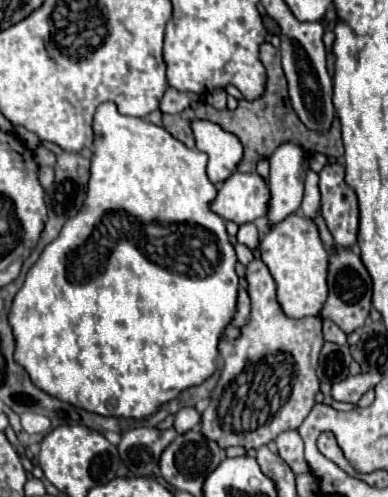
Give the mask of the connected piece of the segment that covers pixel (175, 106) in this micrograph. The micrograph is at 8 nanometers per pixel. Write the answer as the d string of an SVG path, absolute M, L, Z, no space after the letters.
M167 88L167 92L165 92L159 108L161 108L161 112L177 114L177 112L185 110L191 104L191 100L197 100L197 96L195 94L183 94L183 92L177 92L173 88Z

